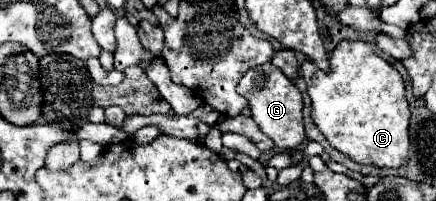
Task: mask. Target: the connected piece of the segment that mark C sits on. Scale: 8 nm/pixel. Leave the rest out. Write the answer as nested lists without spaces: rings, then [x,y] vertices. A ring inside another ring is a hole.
[[[342,41],[330,57],[330,73],[320,71],[312,61],[304,61],[302,77],[308,85],[308,95],[312,99],[312,121],[334,149],[338,149],[356,163],[374,167],[398,169],[408,161],[410,105],[406,101],[402,75],[388,61],[378,57],[368,43]]]

